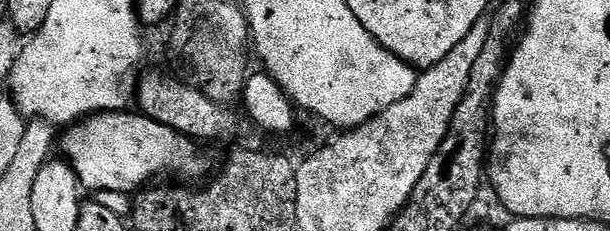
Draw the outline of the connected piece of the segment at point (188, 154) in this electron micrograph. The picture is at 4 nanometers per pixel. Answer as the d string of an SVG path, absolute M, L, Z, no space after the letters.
M134 110L96 112L70 124L63 132L61 155L78 175L79 185L91 188L94 194L134 194L149 185L153 176L165 172L179 176L182 182L202 182L211 175L210 160L202 153L201 143Z

